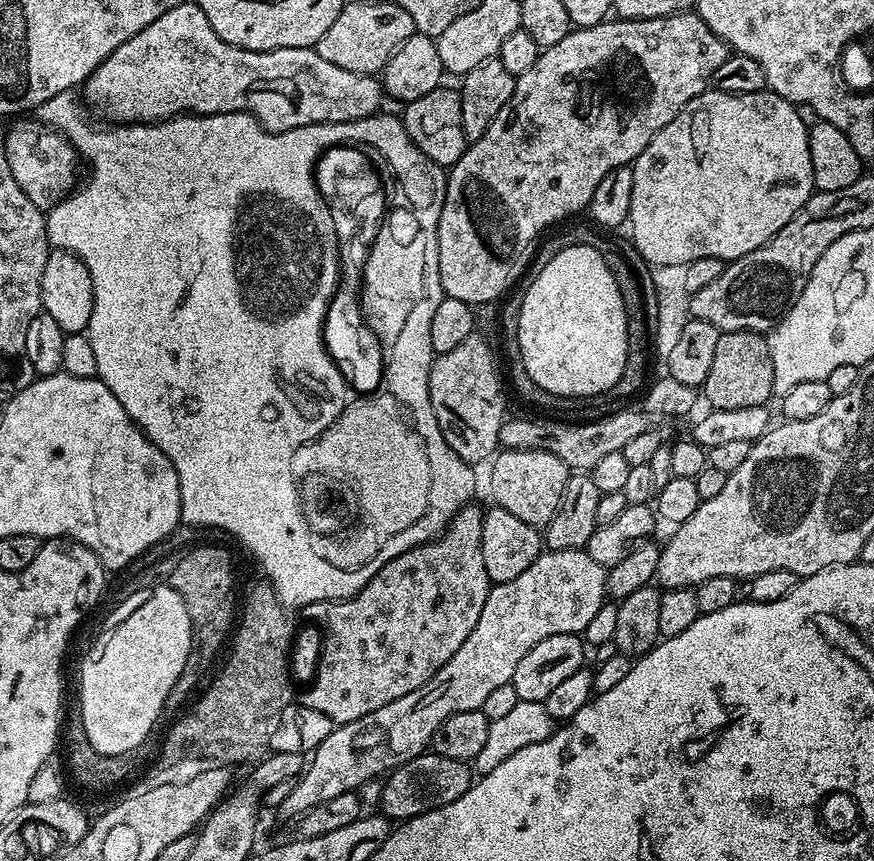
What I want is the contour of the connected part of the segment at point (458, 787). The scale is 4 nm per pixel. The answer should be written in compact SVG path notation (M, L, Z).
M428 750L424 755L416 756L387 773L378 808L388 818L392 818L396 808L401 812L401 817L417 816L423 812L438 810L462 798L462 794L466 794L466 790L473 782L473 769L465 761L442 758L437 752Z

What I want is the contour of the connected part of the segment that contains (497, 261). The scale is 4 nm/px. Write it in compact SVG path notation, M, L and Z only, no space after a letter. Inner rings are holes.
M692 10L641 20L605 18L601 24L589 28L573 27L572 31L566 34L566 38L562 38L562 42L554 42L554 46L543 49L534 66L530 66L526 74L516 77L514 94L510 94L510 102L506 102L506 106L498 110L486 134L471 141L464 149L462 158L458 158L458 162L452 165L447 173L448 185L446 198L442 202L442 214L434 221L438 238L438 274L445 296L458 298L458 302L466 302L473 306L488 304L496 299L499 301L509 291L507 288L526 272L530 264L530 249L541 239L542 234L549 231L547 228L559 220L566 219L567 216L574 215L575 212L583 213L594 194L594 186L598 186L598 182L602 182L602 178L606 178L610 170L629 167L638 158L638 154L642 154L642 150L650 146L654 134L658 134L662 126L669 124L694 98L709 91L714 70L718 70L718 66L726 62L729 54L728 43L718 38L718 34L714 34L710 26L706 26L706 22L702 22L702 18Z

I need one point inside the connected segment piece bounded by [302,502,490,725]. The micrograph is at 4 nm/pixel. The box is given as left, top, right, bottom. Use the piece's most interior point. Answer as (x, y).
(408, 621)

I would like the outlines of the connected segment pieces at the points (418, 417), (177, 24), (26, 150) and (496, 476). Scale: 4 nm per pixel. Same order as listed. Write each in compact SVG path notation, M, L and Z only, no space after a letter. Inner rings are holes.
M429 299L423 306L416 308L410 318L402 325L402 334L398 334L398 342L390 345L384 366L383 383L387 395L398 402L400 394L406 398L404 407L412 417L414 431L417 436L426 438L426 446L434 446L436 450L448 445L444 431L438 426L438 418L434 418L434 406L430 402L430 370L434 353L430 346L430 318L434 318L434 310L438 310L438 300Z
M194 2L174 6L174 10L166 10L162 18L150 22L146 30L138 30L134 38L122 42L122 46L118 46L110 58L102 61L98 70L94 70L94 74L90 74L90 78L82 85L83 103L93 113L96 111L104 122L155 124L185 114L213 116L227 112L248 112L268 132L285 132L325 122L341 124L374 116L381 111L380 96L382 84L376 76L350 74L350 70L333 66L316 53L315 47L255 52L230 46L230 42L214 34L214 26L210 26L206 14L202 14Z
M33 121L16 125L4 139L10 172L34 206L47 212L58 201L71 195L79 181L80 159L76 148L65 136Z
M500 450L495 453L491 461L492 467L492 496L495 507L510 510L514 518L522 518L530 526L537 530L543 529L554 518L558 506L562 502L562 494L566 490L566 482L570 475L570 469L562 462L562 458L554 458L549 452L510 452Z

